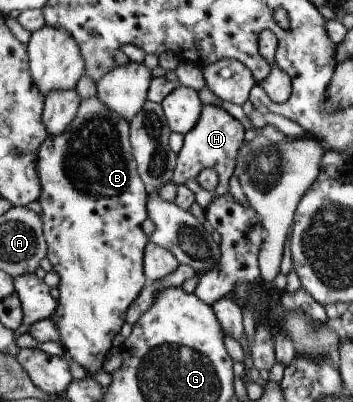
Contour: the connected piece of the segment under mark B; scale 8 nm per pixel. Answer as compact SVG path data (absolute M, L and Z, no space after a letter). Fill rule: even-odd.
M97 95L84 98L81 101L79 110L75 120L68 125L57 136L48 136L44 144L41 145L41 153L39 156L39 176L41 177L42 193L39 197L41 206L41 216L45 225L45 238L49 245L48 258L53 265L53 269L61 275L61 284L59 285L59 299L57 311L51 317L51 320L57 325L61 331L61 343L64 351L70 355L80 366L82 366L87 375L93 377L94 374L106 369L106 357L110 357L110 349L114 337L122 331L122 325L126 323L126 314L130 306L141 295L142 290L147 287L150 282L145 272L145 249L150 243L150 235L143 229L142 224L149 217L148 199L150 189L148 180L141 178L138 171L137 161L133 154L133 145L131 144L131 122L119 115L113 109L110 109Z

